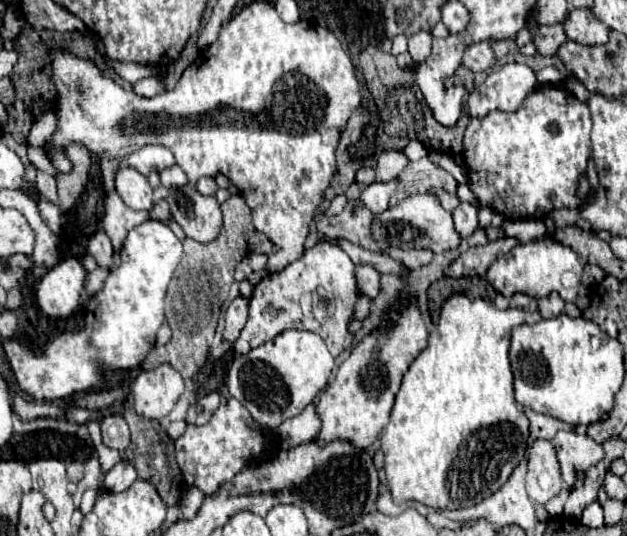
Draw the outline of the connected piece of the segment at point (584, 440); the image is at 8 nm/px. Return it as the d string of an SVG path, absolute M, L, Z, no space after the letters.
M559 431L553 439L557 449L557 459L561 463L561 475L565 485L573 487L575 479L581 477L591 465L597 465L605 451L587 435L577 435L575 431Z

